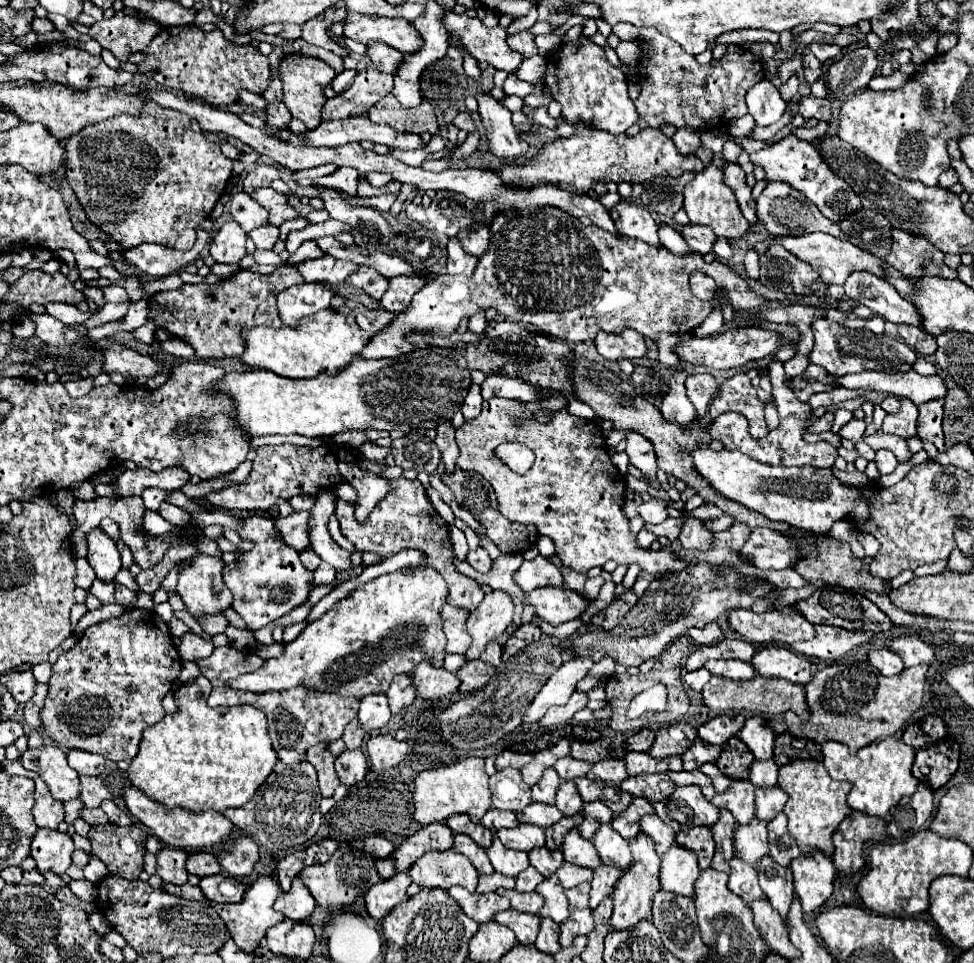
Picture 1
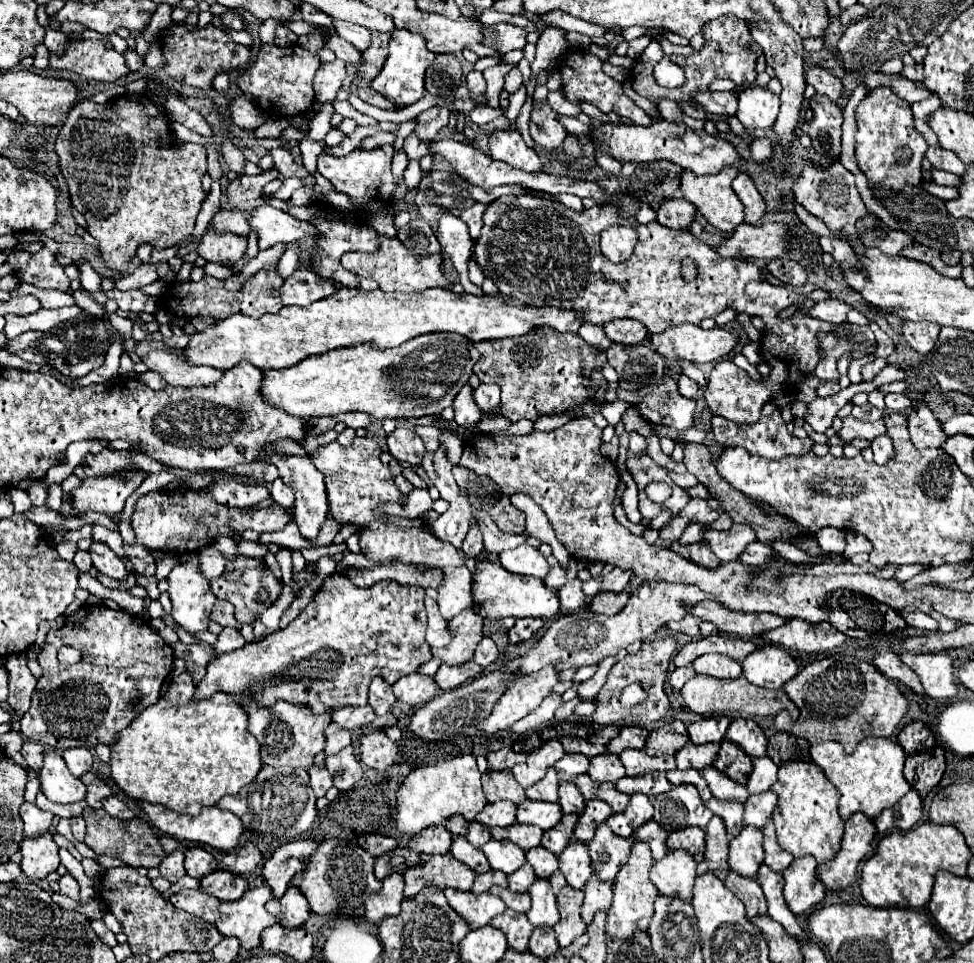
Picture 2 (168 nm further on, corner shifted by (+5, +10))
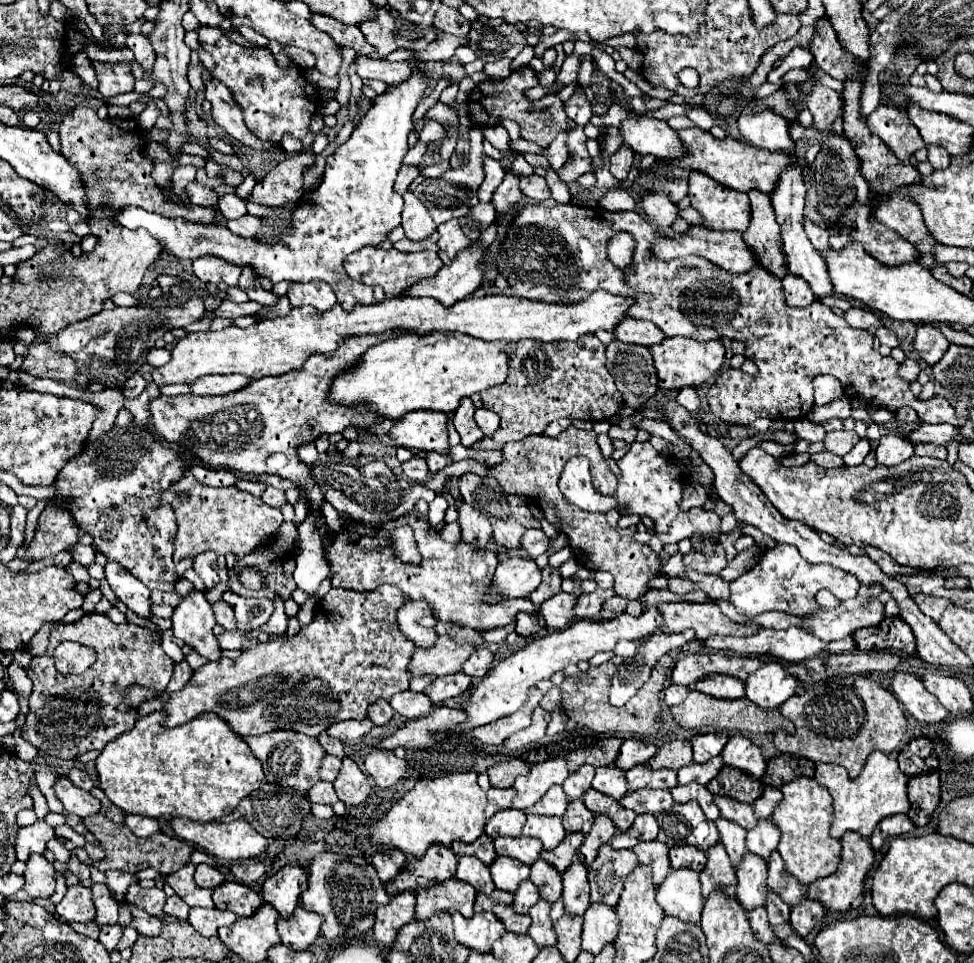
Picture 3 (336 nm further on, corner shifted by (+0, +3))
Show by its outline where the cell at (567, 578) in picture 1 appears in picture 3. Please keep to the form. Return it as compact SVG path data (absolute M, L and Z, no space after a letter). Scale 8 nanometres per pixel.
M545 566L545 568L541 568L541 572L543 572L543 582L529 596L535 606L541 606L541 602L545 602L553 594L561 592L561 574L559 574L559 570L553 568L553 566Z

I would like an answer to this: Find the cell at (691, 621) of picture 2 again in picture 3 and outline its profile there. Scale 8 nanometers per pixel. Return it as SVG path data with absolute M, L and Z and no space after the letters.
M689 630L681 634L665 634L665 632L651 634L645 642L637 646L637 654L633 658L627 658L613 674L609 688L609 704L611 706L627 704L627 700L635 696L637 690L649 680L649 674L653 666L659 662L659 658L671 654L673 650L681 648L685 642L693 638L695 636Z

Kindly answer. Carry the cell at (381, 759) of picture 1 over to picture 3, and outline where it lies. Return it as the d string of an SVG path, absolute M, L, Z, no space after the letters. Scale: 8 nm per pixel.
M385 750L369 752L363 766L379 788L391 788L397 780L405 778L407 772L407 762Z

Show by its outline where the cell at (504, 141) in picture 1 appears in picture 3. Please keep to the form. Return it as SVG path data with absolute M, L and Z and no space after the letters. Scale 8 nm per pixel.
M523 176L521 178L521 192L535 202L545 202L551 198L549 186L547 186L545 178L541 178L541 176Z

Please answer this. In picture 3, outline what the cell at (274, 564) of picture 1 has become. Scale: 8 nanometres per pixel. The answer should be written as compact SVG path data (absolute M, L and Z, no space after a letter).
M225 592L223 600L233 608L237 628L243 632L261 628L273 612L273 602L267 598L243 598L233 592Z

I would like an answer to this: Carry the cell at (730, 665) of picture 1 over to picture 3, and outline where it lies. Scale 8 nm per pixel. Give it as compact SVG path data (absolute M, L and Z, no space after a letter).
M707 676L695 684L695 690L719 700L745 698L745 684L731 676Z

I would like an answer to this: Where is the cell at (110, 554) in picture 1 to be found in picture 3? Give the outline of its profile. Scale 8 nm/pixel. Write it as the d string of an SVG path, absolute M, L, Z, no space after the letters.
M107 562L105 578L107 578L109 586L113 588L113 592L117 594L117 598L131 612L135 612L143 620L151 618L149 590L143 588L143 584L139 584L139 580L135 580L135 576L131 576L131 572L125 572L125 568L121 568L115 562Z

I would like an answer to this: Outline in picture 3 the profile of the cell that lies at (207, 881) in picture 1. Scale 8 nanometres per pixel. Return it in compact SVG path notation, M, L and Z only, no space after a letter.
M223 882L219 888L215 888L213 902L219 910L229 910L237 916L253 916L263 904L255 890L237 882Z

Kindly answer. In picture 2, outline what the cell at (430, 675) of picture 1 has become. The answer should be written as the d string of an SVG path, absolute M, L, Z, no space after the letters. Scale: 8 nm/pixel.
M412 673L412 675L398 679L392 685L392 691L400 701L404 701L412 707L428 703L432 697L436 697L440 693L440 689L434 685L434 677L420 675L420 673Z

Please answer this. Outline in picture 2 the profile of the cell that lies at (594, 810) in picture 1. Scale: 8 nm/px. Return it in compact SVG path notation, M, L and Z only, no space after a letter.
M586 801L586 807L578 819L578 825L576 825L576 831L574 831L574 837L582 843L588 843L592 837L594 837L594 831L600 823L604 823L608 817L612 815L612 809L610 805L606 805L604 801Z

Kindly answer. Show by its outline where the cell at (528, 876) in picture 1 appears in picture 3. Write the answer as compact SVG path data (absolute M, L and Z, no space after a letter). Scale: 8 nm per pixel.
M525 880L523 884L519 884L517 892L515 892L515 902L513 902L513 910L517 914L527 914L531 906L535 906L539 900L539 890L535 888L535 884L531 880Z

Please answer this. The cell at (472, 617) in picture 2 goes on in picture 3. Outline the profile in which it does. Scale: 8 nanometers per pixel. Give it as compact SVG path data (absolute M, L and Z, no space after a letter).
M439 636L431 648L415 648L415 652L411 656L411 664L407 666L407 670L411 672L411 676L447 676L447 674L455 674L455 672L461 670L463 662L473 652L475 652L473 644L459 646L449 636Z

